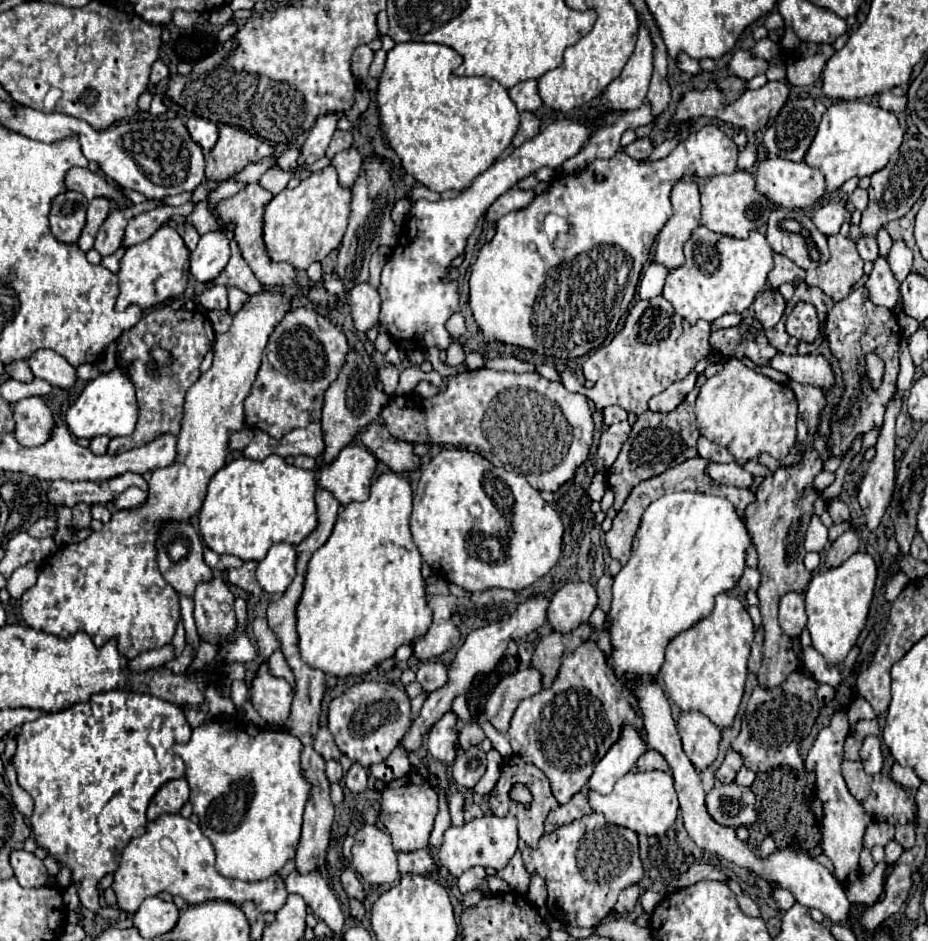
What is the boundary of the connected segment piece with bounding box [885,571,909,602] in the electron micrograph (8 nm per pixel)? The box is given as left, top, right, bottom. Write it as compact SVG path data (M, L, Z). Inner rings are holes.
M900 571L888 582L885 591L885 599L888 602L896 600L900 592L906 587L904 585L908 585L909 578L906 577L906 574Z

